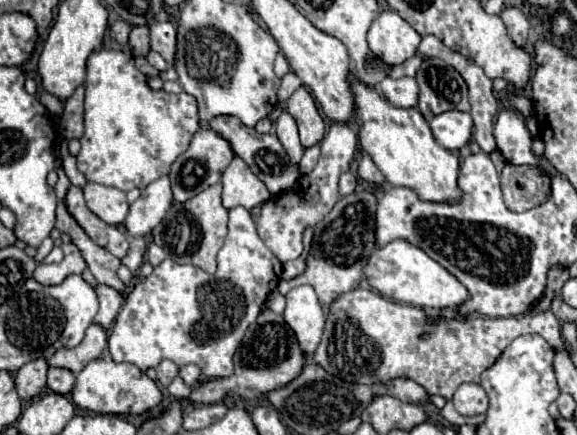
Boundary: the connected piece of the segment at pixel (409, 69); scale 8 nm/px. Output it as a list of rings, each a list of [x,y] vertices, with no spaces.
[[[415,55],[411,59],[406,61],[406,65],[404,65],[404,69],[392,69],[388,75],[390,77],[394,77],[394,79],[398,79],[398,77],[404,76],[415,76],[416,71],[418,71],[418,65],[420,65],[420,59]]]

